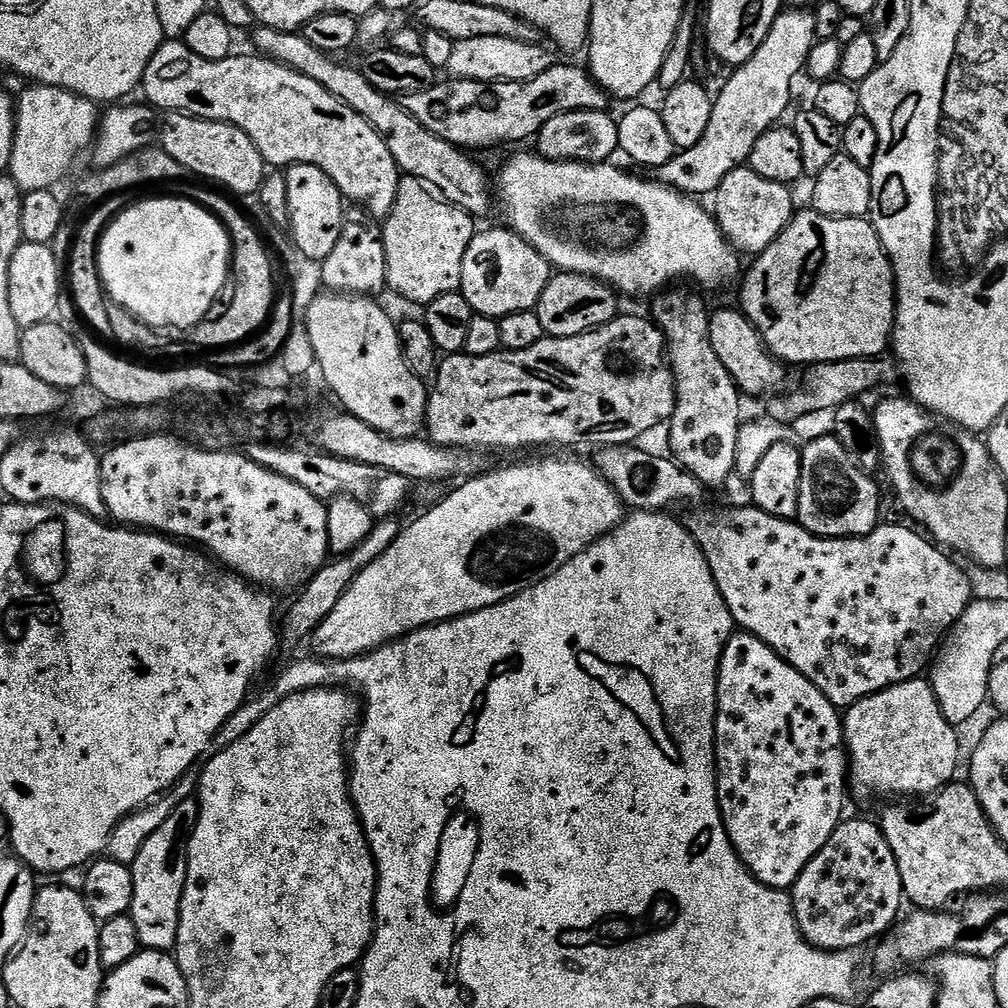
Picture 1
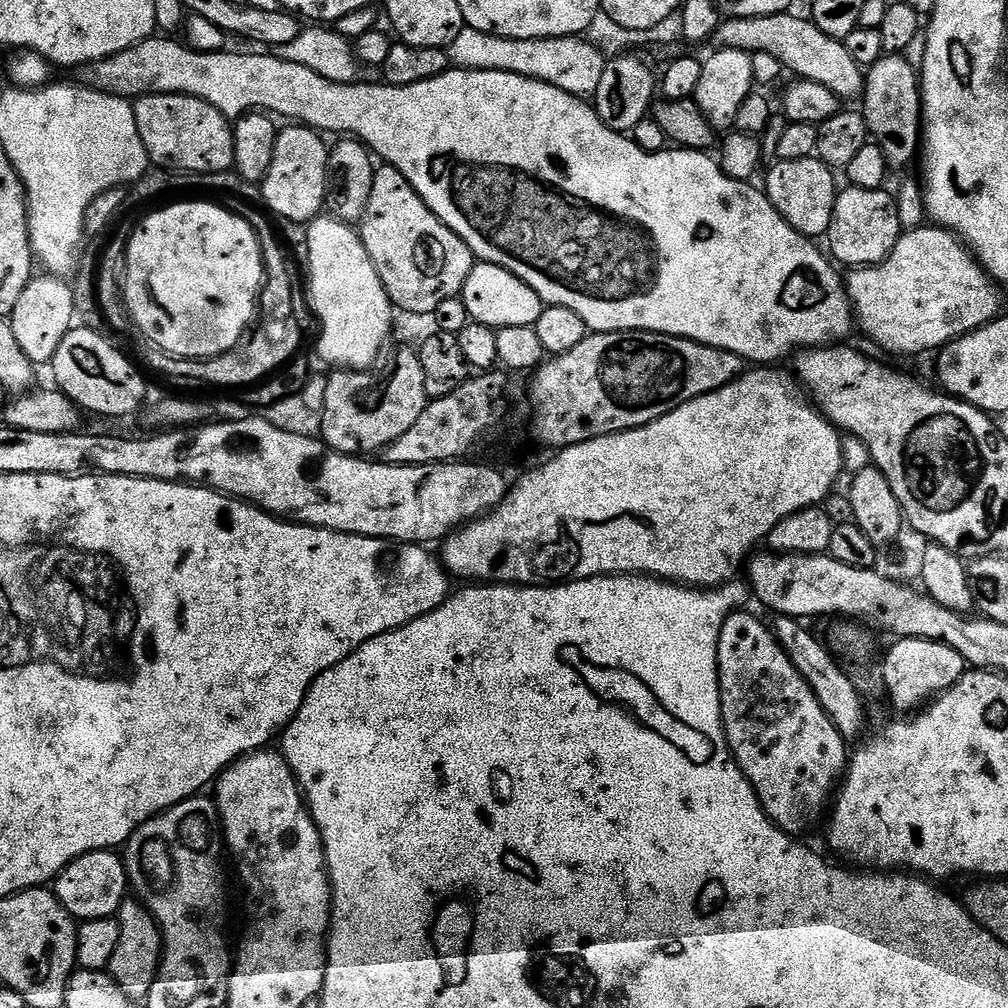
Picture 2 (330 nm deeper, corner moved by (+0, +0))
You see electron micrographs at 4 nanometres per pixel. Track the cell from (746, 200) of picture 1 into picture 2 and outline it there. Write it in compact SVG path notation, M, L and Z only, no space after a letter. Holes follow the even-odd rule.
M815 156L798 158L797 160L776 160L771 165L768 177L762 183L770 203L790 222L790 226L796 232L809 238L827 237L830 218L834 214L834 202L838 185L834 177L833 169L826 167Z

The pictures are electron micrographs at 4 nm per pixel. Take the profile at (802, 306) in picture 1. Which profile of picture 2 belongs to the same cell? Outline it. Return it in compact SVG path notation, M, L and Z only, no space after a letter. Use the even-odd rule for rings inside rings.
M919 226L905 231L898 238L898 242L891 254L880 264L873 264L871 268L853 268L847 275L846 291L848 293L848 301L852 303L854 320L858 325L859 331L861 328L882 351L893 352L896 356L916 356L919 352L930 351L931 348L939 350L944 345L949 344L950 341L959 338L959 336L965 336L967 332L972 332L976 328L981 328L984 324L989 324L991 320L996 319L998 313L1001 311L1000 296L996 293L998 288L992 277L984 271L980 261L972 255L961 237L957 236L955 232L949 232L947 228L939 226Z

